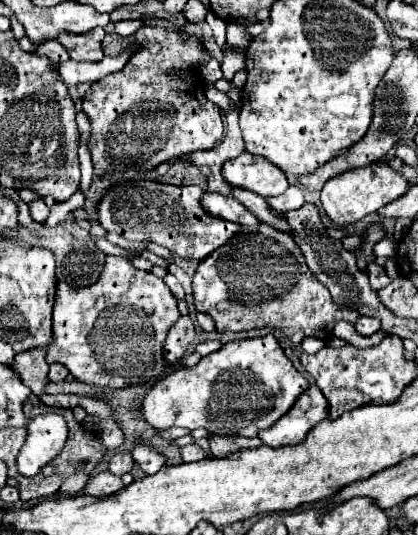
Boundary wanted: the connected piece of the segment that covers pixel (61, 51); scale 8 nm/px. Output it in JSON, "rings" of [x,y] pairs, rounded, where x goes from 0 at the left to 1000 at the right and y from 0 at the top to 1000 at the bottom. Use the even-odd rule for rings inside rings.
{"rings":[[[134,75],[112,77],[91,86],[84,93],[91,103],[105,103],[129,118],[160,114],[167,110],[167,105],[158,92],[139,80]]]}

